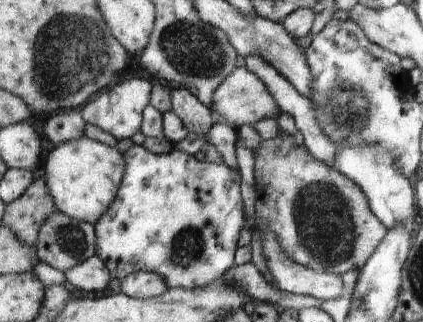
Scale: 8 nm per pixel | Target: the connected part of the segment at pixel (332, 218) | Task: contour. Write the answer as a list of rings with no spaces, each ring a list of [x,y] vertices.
[[[280,128],[278,135],[274,139],[262,141],[261,146],[257,151],[253,151],[253,153],[255,157],[254,180],[256,181],[255,185],[258,186],[257,189],[259,190],[256,191],[255,201],[257,220],[261,220],[276,233],[282,251],[285,250],[293,258],[294,262],[301,264],[303,267],[315,270],[316,272],[339,273],[339,275],[343,275],[343,273],[347,274],[349,270],[359,269],[372,257],[376,251],[376,247],[379,246],[386,237],[388,229],[381,223],[380,219],[377,219],[376,214],[372,211],[371,205],[368,203],[367,196],[352,179],[349,179],[348,176],[337,171],[334,166],[325,165],[314,157],[304,146],[295,144],[294,137],[282,132]]]

